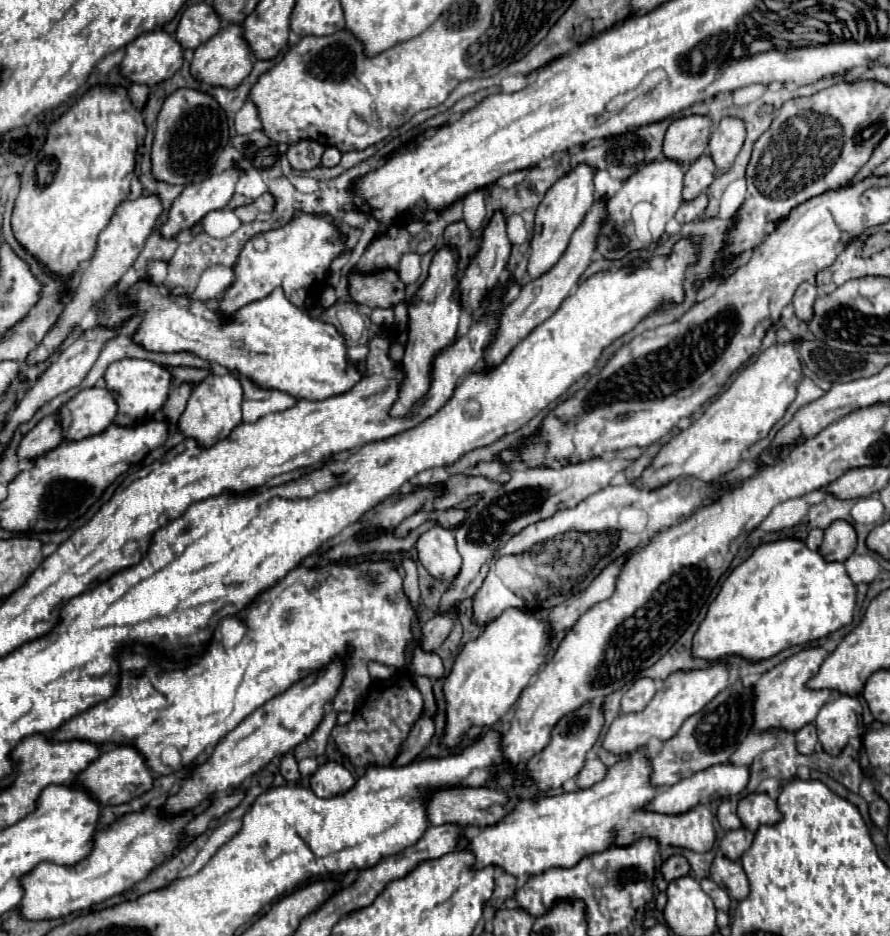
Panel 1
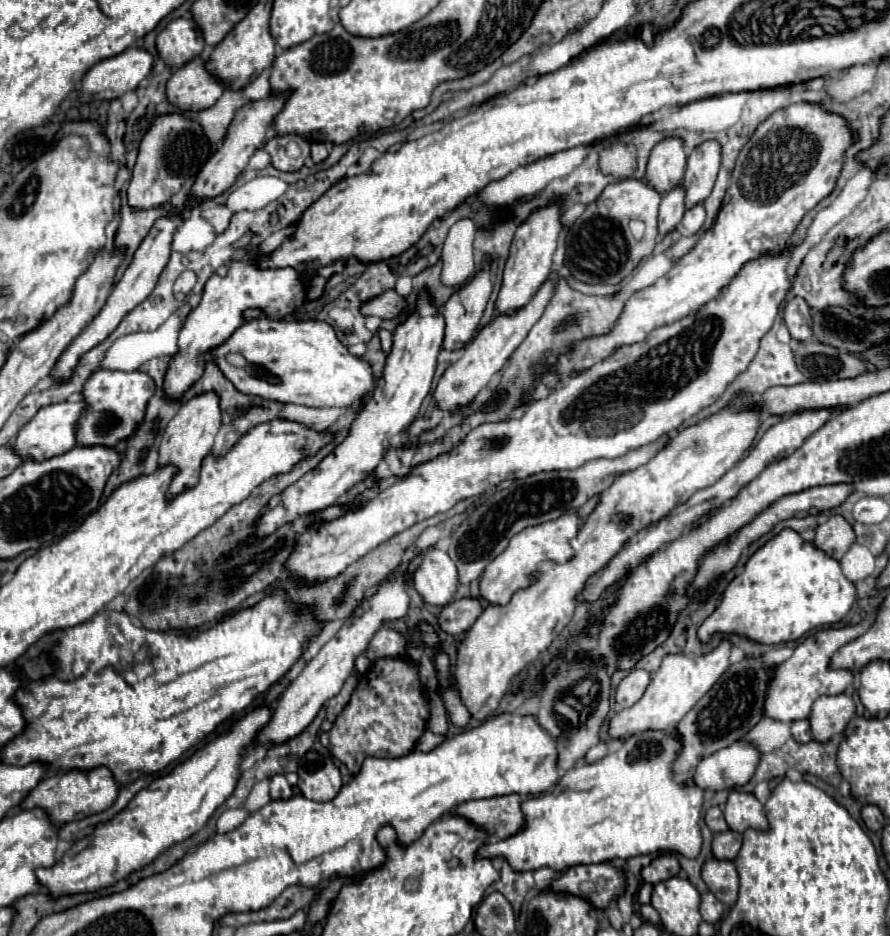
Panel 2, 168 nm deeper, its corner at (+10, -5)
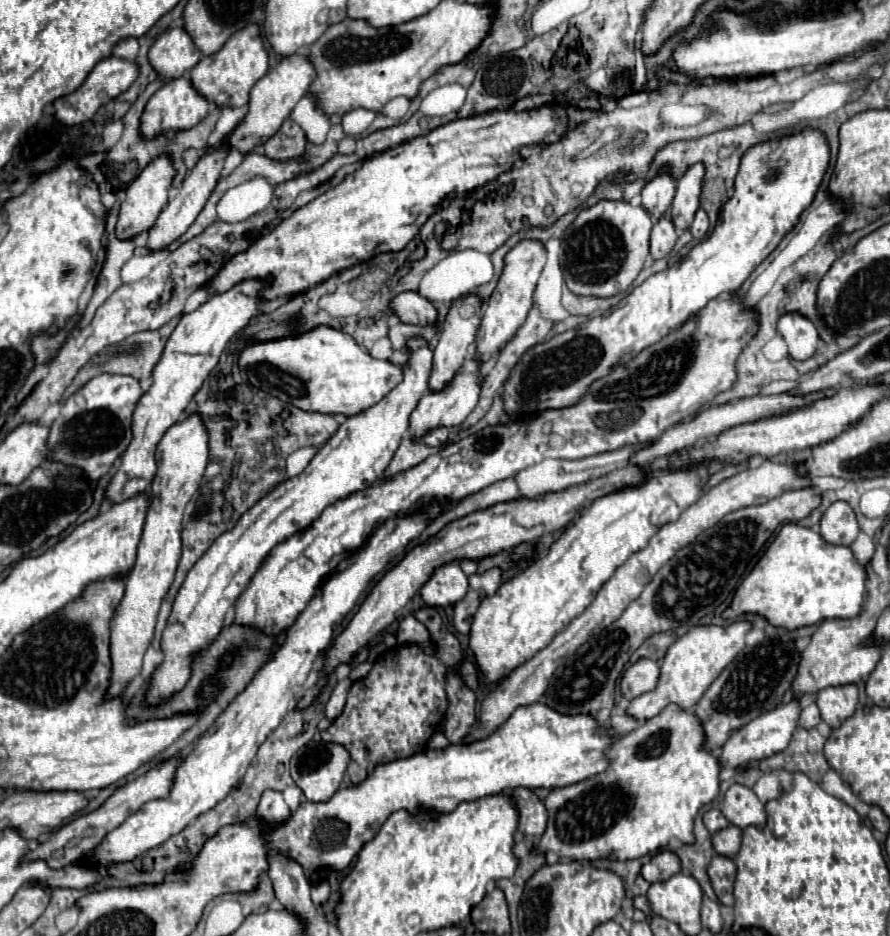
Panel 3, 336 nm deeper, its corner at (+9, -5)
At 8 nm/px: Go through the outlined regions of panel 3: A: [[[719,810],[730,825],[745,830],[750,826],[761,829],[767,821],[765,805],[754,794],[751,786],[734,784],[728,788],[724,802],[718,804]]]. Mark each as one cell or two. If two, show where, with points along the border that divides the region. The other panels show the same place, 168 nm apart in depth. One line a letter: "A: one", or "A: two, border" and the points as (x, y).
A: one

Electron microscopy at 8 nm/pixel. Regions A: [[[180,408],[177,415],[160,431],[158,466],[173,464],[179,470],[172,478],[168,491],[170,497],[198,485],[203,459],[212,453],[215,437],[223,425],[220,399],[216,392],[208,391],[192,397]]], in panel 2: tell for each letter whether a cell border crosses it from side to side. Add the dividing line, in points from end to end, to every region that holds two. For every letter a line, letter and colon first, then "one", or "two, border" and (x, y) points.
A: one

